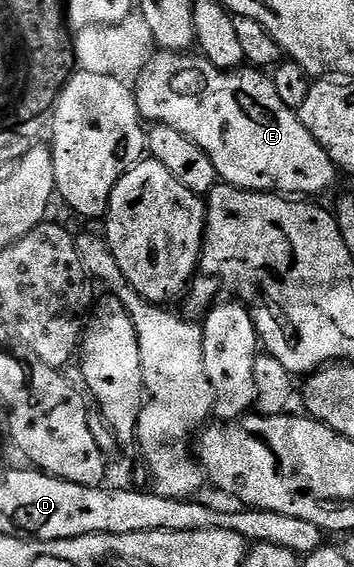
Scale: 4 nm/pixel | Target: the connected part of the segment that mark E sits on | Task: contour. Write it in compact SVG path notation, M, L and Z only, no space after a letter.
M156 52L149 58L135 79L134 93L136 107L140 110L141 119L148 124L174 128L178 132L182 132L182 136L186 136L191 142L198 144L198 148L202 148L202 152L206 152L206 156L210 156L210 164L214 164L217 179L221 183L236 186L239 190L263 190L281 196L316 196L312 194L324 194L336 182L337 166L332 163L328 153L318 144L318 140L314 140L314 136L310 136L308 129L300 123L299 113L286 108L286 104L282 104L282 100L278 100L278 92L274 89L271 77L263 69L219 70L210 60L196 52Z

